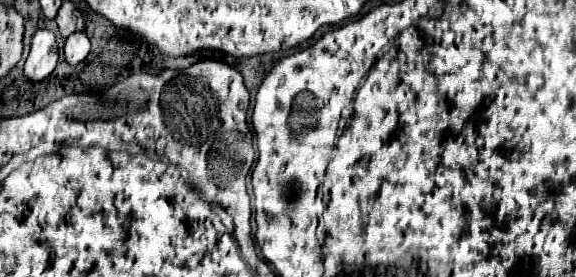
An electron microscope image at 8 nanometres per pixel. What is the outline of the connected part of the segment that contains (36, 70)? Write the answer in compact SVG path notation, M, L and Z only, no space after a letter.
M42 28L32 36L32 48L24 64L24 74L30 80L44 80L58 62L58 44L54 32Z

